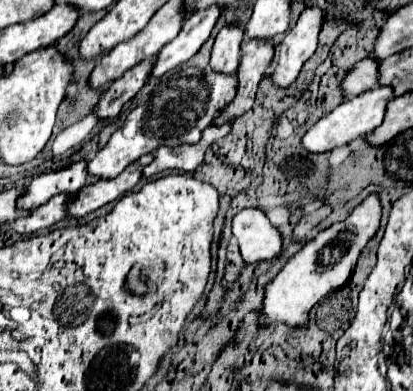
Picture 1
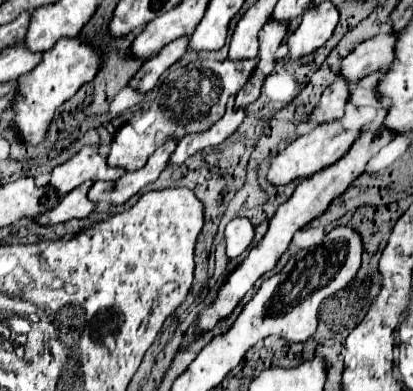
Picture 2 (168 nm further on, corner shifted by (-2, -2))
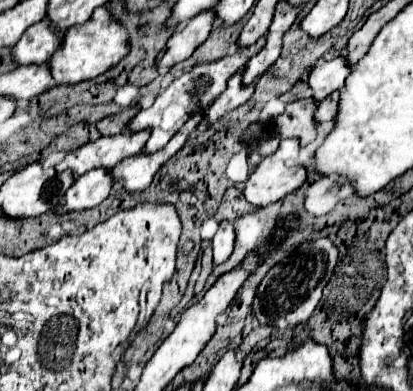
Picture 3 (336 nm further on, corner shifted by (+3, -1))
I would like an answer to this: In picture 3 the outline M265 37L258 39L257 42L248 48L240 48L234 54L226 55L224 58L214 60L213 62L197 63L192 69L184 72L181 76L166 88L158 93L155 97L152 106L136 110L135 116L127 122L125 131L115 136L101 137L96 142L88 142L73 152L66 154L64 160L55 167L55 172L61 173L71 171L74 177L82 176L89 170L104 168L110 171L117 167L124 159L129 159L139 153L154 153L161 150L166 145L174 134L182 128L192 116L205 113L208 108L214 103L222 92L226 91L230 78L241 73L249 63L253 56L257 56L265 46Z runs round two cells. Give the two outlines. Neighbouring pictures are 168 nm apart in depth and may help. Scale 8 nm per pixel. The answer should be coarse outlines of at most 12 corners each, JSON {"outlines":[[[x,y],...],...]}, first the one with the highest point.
{"outlines":[[[265,37],[197,63],[136,110],[129,133],[150,129],[142,153],[161,150],[205,113]],[[150,129],[89,141],[66,154],[55,172],[78,177],[110,171],[142,153]]]}

